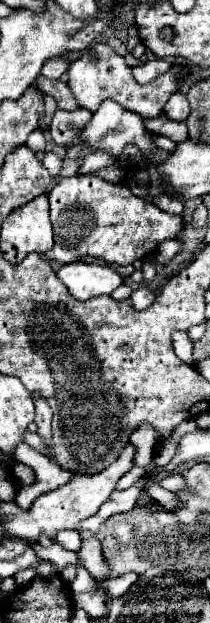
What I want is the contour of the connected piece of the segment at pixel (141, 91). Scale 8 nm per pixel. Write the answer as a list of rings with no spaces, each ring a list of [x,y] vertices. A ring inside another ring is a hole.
[[[96,43],[92,45],[80,59],[76,59],[70,67],[68,67],[68,87],[72,89],[72,93],[76,95],[76,101],[80,103],[80,107],[88,109],[88,111],[96,111],[96,107],[104,101],[104,99],[114,99],[118,101],[124,109],[128,111],[136,111],[142,117],[158,117],[164,111],[164,105],[168,101],[168,97],[178,89],[178,75],[176,69],[170,69],[168,73],[160,75],[158,79],[154,79],[148,85],[138,85],[132,69],[126,65],[124,57],[120,57],[110,45],[106,43]]]

